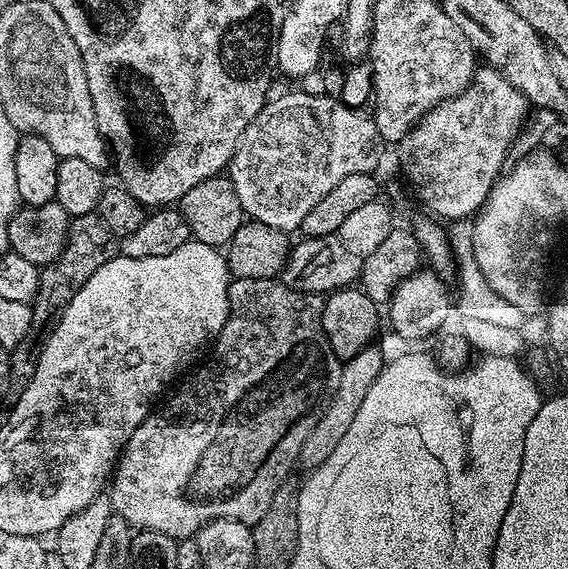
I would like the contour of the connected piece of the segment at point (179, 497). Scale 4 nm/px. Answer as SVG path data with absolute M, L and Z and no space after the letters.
M277 278L234 279L231 282L230 312L220 329L218 338L212 344L212 350L209 352L209 354L211 353L210 360L174 396L171 394L165 400L166 404L163 402L138 426L136 433L132 433L132 437L126 443L122 456L118 458L113 476L108 483L108 498L113 514L124 517L124 521L128 521L131 528L138 531L164 533L177 541L197 536L199 529L217 519L231 519L253 525L260 521L260 517L264 517L264 513L268 513L268 505L272 505L275 493L281 489L283 483L291 478L290 470L295 470L300 445L304 445L308 433L312 433L312 429L316 429L316 421L320 421L320 417L324 417L324 413L332 401L332 393L336 393L336 385L340 385L342 363L336 357L336 353L332 353L332 345L328 345L328 337L324 333L323 302L321 294L285 287Z

